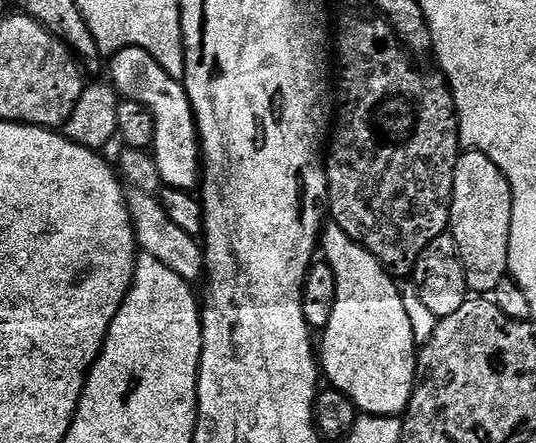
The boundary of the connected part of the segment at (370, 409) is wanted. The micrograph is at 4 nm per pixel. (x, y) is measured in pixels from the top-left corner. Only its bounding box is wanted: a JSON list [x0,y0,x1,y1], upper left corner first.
[319,223,419,417]

